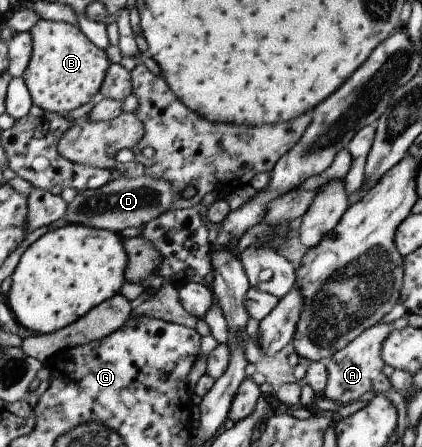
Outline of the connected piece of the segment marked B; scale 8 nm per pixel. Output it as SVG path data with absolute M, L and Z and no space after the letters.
M39 20L30 32L33 36L33 54L23 78L33 104L46 113L66 116L68 112L91 102L97 90L103 86L109 67L104 50L96 48L81 32L79 25L72 23Z

